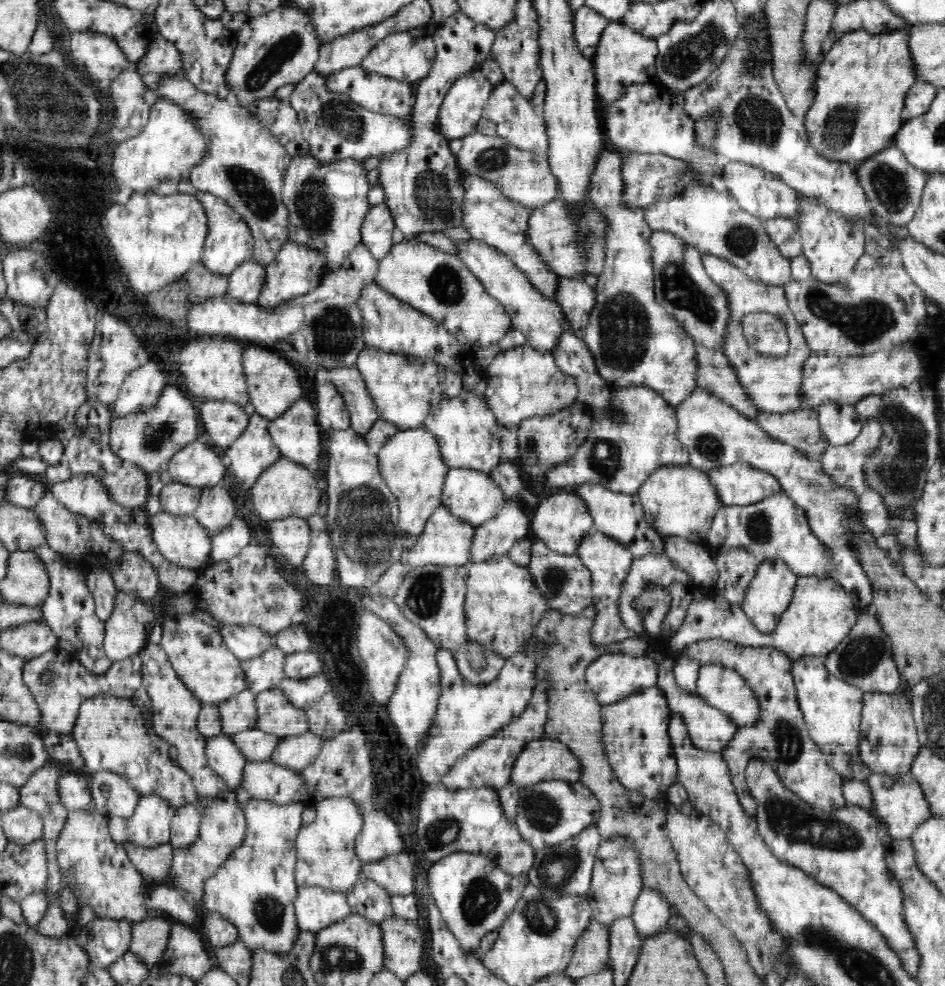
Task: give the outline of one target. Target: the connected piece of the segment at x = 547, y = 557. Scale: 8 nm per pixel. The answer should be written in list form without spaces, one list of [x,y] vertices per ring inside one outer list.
[[[532,538],[532,560],[527,568],[550,609],[566,615],[578,615],[592,607],[591,573],[577,555],[559,554],[547,548],[542,540]]]

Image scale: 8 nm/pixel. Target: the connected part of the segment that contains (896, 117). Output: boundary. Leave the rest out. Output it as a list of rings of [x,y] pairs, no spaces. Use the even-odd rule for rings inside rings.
[[[909,25],[905,30],[890,30],[888,34],[871,35],[866,31],[852,31],[838,39],[825,54],[815,80],[815,98],[804,119],[810,145],[824,159],[850,162],[855,168],[870,156],[894,144],[896,134],[906,120],[906,96],[916,81],[908,46]]]

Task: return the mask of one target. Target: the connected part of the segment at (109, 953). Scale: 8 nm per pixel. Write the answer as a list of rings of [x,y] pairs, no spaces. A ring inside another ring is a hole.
[[[96,916],[81,926],[75,939],[86,949],[91,967],[108,970],[115,960],[129,951],[134,925],[126,919],[100,919]]]

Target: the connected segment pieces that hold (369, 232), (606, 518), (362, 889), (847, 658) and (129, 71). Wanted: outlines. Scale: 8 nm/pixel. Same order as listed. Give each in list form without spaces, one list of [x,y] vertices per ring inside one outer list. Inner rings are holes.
[[[378,204],[368,210],[360,228],[361,242],[368,247],[375,259],[381,261],[391,249],[394,244],[392,230],[395,227],[394,218],[386,204]]]
[[[586,483],[579,485],[577,496],[587,503],[587,510],[595,524],[594,529],[620,542],[634,559],[651,553],[665,553],[665,545],[658,537],[660,534],[647,522],[644,507],[636,493],[624,495],[622,492],[610,490],[604,484]]]
[[[363,874],[345,895],[353,912],[368,920],[381,923],[384,919],[394,916],[391,894]]]
[[[871,605],[857,617],[855,626],[838,644],[834,651],[826,655],[826,668],[830,674],[838,676],[852,686],[857,686],[863,692],[894,693],[904,687],[903,677],[897,669],[897,664],[890,653],[890,640],[879,624],[878,616],[871,612]]]
[[[126,68],[111,84],[114,120],[110,136],[124,141],[139,136],[150,119],[150,104],[145,100],[148,86],[134,68]]]

